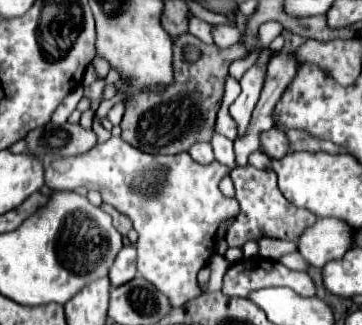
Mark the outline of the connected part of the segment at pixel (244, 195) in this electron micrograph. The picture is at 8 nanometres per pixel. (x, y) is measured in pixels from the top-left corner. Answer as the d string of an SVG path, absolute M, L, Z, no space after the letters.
M247 163L245 167L233 169L231 177L237 187L237 201L241 207L239 215L235 217L235 221L231 223L231 227L227 229L227 235L225 235L225 239L231 247L243 247L245 241L259 239L259 237L275 237L275 239L293 241L301 235L301 231L305 231L307 227L311 227L317 221L317 217L311 211L299 209L283 197L283 193L277 187L275 171L259 171Z

